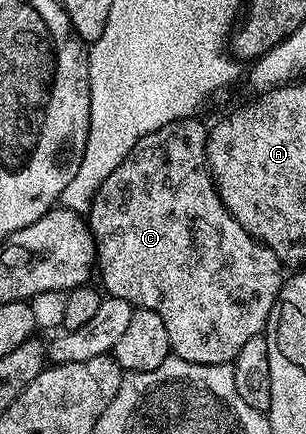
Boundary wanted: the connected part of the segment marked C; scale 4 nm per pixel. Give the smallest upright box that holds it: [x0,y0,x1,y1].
[89,117,285,365]

